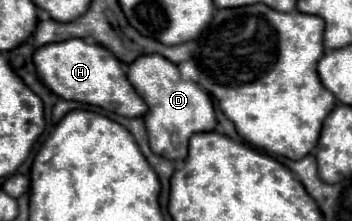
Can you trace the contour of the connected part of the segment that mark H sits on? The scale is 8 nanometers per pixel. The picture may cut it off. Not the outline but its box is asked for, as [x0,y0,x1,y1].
[34,38,148,118]

